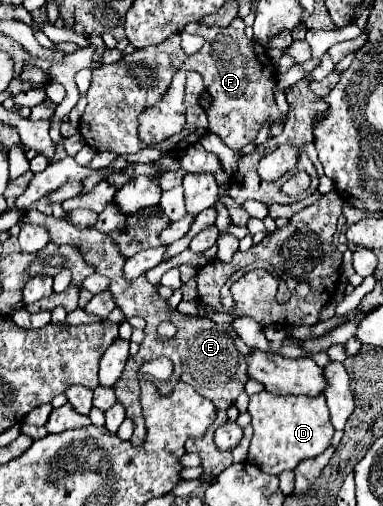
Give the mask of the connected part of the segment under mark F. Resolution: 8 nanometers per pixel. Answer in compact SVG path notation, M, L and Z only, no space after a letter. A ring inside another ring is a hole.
M234 19L228 27L206 27L202 23L189 23L186 33L196 33L204 37L204 47L190 55L182 67L186 71L198 71L204 77L206 91L212 97L212 107L206 109L210 131L216 133L230 149L242 149L246 143L254 141L264 125L286 123L274 93L274 65L266 57L266 49L244 33L244 21Z

